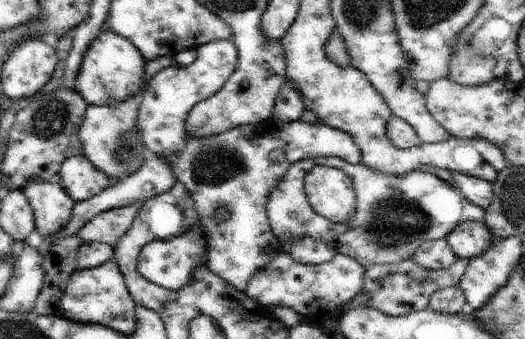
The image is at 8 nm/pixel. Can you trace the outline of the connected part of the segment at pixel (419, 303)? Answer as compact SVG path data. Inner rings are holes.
M412 258L394 264L376 264L368 269L364 276L362 292L370 294L370 302L366 307L380 310L382 314L394 317L425 310L429 307L431 297L438 290L459 286L468 264L466 259L459 259L451 268L434 271L418 266Z

